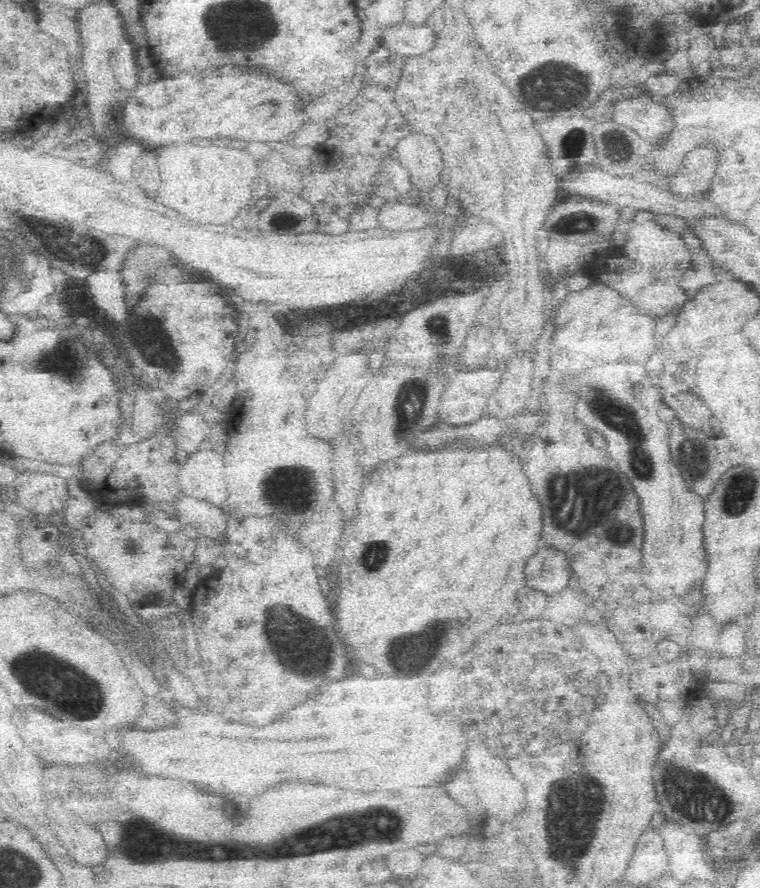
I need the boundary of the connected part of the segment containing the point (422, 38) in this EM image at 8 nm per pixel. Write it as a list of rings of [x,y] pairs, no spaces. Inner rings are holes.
[[[444,18],[430,20],[430,22],[425,20],[420,26],[410,26],[402,22],[386,30],[380,44],[392,48],[398,54],[406,54],[406,56],[428,54],[436,44],[436,38],[438,38],[436,32],[440,32],[442,28],[444,28]]]

